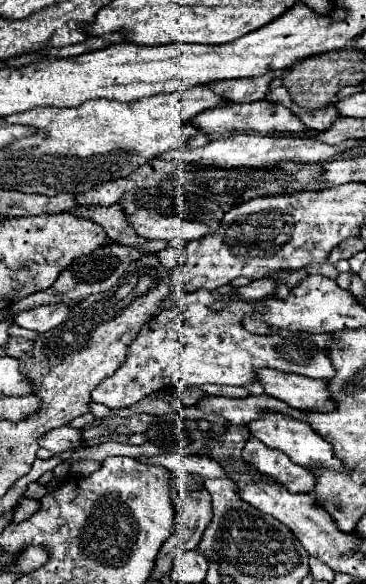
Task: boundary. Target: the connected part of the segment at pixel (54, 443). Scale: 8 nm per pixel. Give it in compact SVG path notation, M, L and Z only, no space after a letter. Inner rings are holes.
M63 425L63 427L57 427L57 429L51 429L47 431L41 441L39 441L39 447L43 449L49 449L53 453L63 453L65 449L71 449L75 447L77 443L81 443L81 431L79 429L73 429L69 425Z

